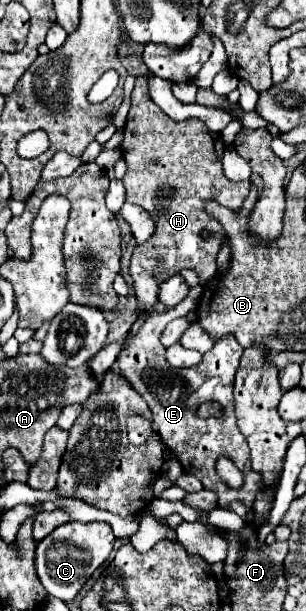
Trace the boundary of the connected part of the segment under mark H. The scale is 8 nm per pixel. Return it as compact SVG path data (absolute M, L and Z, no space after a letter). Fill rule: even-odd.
M145 76L137 78L123 134L121 150L127 162L123 184L127 190L127 202L141 204L157 220L157 232L145 244L137 244L131 258L131 278L137 292L137 304L139 310L145 312L157 304L157 288L161 282L183 268L195 270L201 286L215 276L217 254L227 232L221 222L205 210L205 202L213 200L239 212L251 190L251 182L225 180L221 168L225 144L221 136L211 132L199 118L175 122L165 116L165 112L149 100ZM203 232L209 232L213 238L203 238Z

